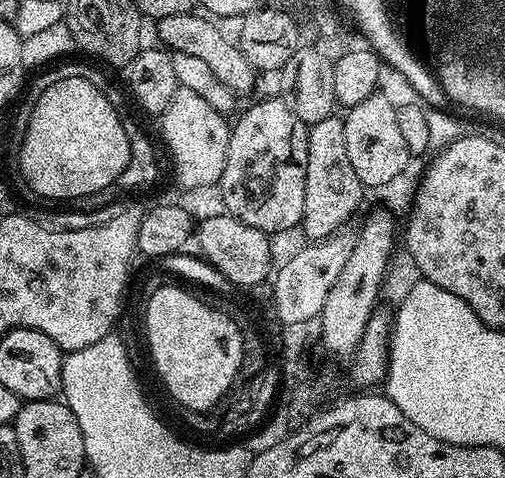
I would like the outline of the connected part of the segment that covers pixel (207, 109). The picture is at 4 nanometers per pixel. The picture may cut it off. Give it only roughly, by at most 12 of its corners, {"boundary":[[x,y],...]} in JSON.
{"boundary":[[177,87],[158,123],[181,189],[219,185],[230,124]]}

